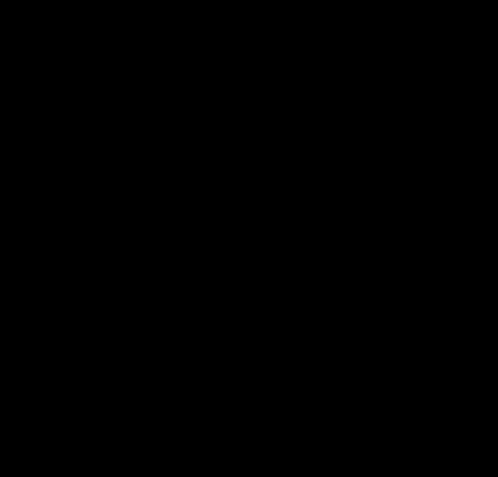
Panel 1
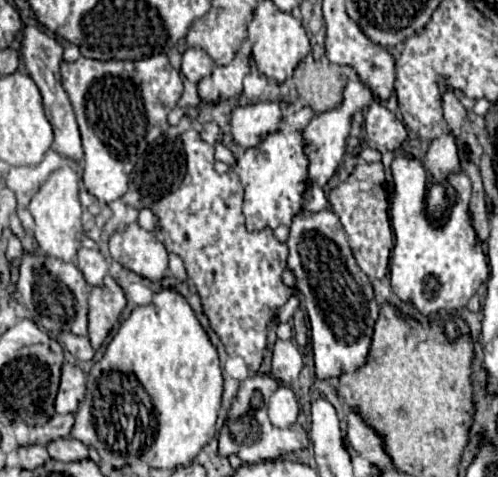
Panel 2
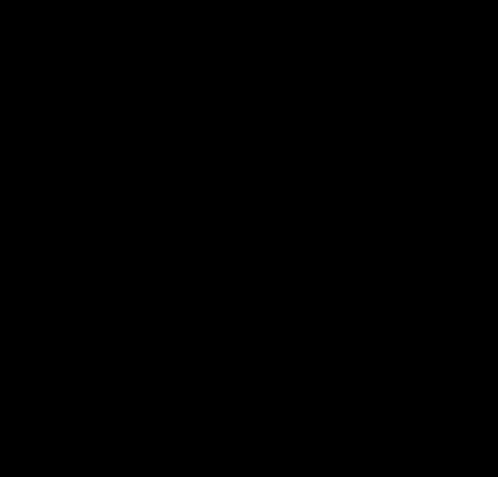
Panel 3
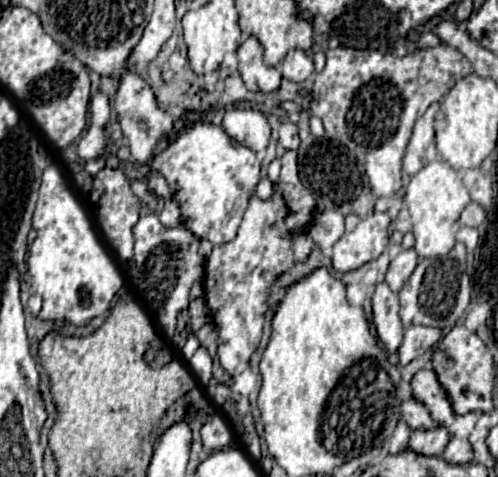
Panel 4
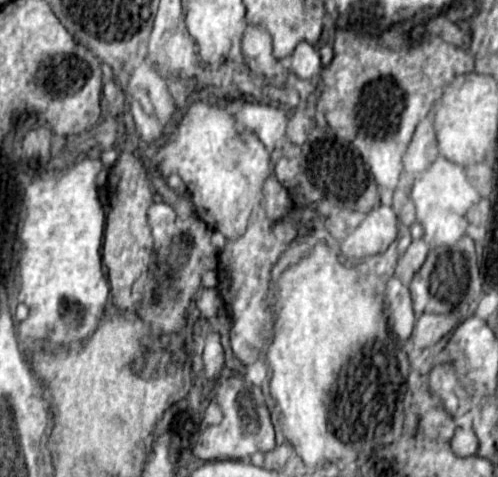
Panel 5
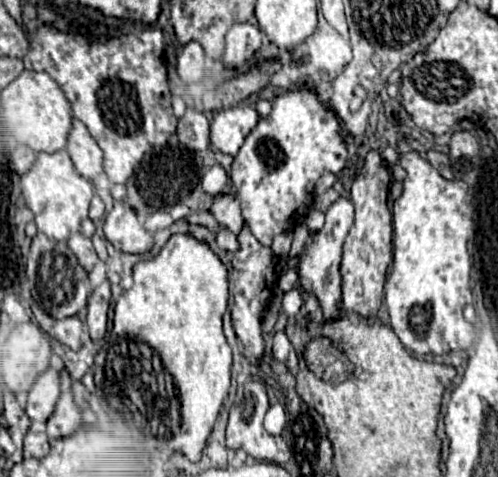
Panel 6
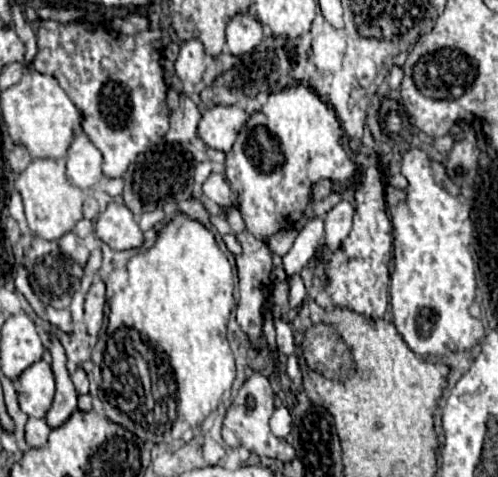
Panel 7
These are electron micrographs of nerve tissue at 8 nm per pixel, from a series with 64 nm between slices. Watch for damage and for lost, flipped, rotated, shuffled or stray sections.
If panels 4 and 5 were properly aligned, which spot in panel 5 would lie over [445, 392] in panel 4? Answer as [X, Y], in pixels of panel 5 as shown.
[454, 385]

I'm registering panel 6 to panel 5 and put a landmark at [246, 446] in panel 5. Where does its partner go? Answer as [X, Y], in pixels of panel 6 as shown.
[249, 446]

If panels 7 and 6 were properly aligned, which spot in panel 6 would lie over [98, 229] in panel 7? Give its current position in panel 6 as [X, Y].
[103, 228]

